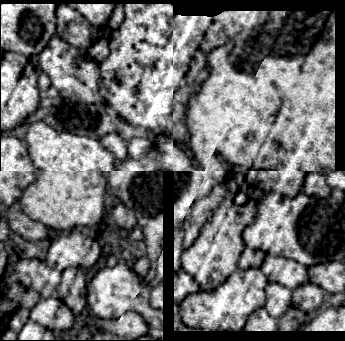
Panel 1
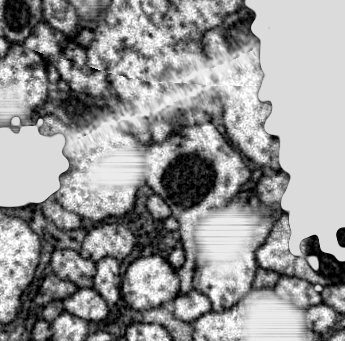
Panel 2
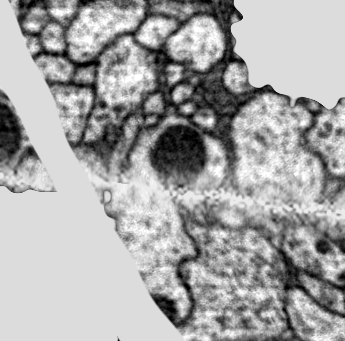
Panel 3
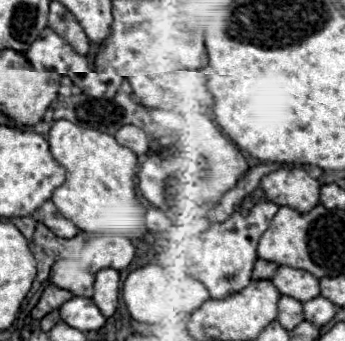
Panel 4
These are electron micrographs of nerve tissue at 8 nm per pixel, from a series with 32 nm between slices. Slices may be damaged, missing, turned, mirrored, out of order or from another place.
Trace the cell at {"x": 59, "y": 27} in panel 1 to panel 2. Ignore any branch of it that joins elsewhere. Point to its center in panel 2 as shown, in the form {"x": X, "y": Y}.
{"x": 60, "y": 14}

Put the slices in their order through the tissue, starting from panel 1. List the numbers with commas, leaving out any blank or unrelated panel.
1, 2, 3, 4

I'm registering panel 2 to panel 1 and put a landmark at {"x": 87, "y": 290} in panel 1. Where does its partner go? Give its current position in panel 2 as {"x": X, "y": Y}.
{"x": 121, "y": 281}

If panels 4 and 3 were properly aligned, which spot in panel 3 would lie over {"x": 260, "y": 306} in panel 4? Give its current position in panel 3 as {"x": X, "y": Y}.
{"x": 82, "y": 38}

